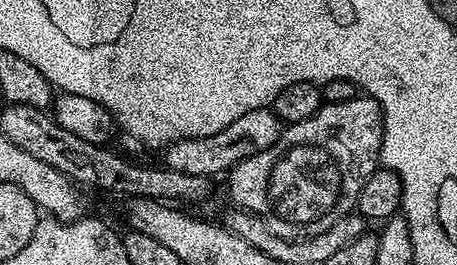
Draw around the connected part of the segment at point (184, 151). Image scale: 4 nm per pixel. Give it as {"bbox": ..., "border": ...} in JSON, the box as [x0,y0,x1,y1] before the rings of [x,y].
{"bbox":[164,107,283,177],"border":[[[269,107],[251,109],[251,113],[243,113],[236,121],[231,121],[227,129],[219,129],[219,133],[211,133],[211,137],[191,137],[183,141],[175,141],[164,148],[164,166],[175,169],[175,173],[187,173],[191,177],[224,176],[237,163],[247,157],[255,157],[263,153],[263,149],[271,149],[275,141],[279,141],[283,124]]]}

